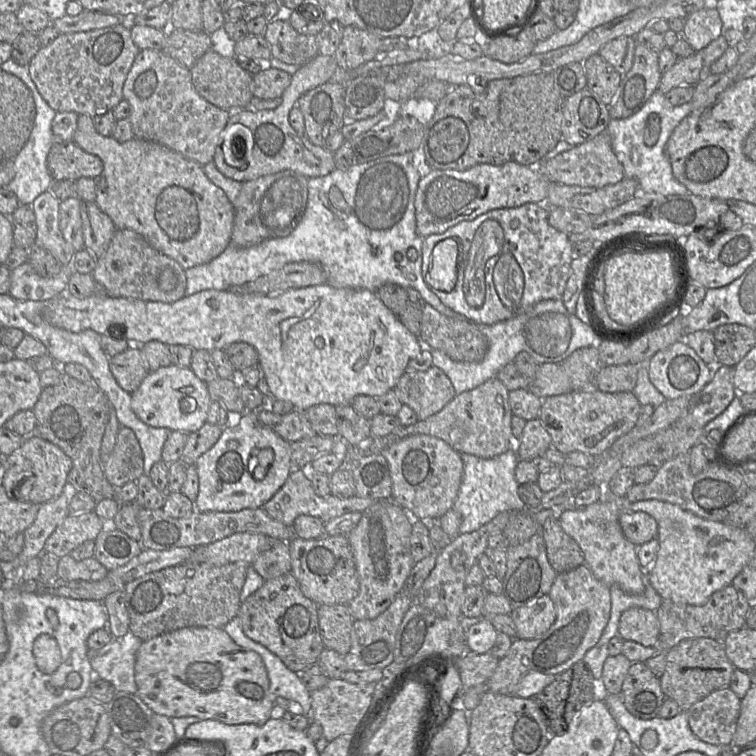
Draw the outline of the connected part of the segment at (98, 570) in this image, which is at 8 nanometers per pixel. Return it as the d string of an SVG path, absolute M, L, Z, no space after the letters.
M66 555L59 558L56 578L66 581L97 582L105 579L108 572L94 557L77 561L71 555Z

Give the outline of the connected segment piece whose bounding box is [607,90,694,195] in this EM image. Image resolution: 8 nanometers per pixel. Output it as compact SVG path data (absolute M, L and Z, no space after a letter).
M658 90L645 105L628 118L611 118L607 132L615 155L622 164L625 176L637 181L641 191L659 195L690 195L691 192L673 175L671 164L665 154L666 143L674 129L694 110L691 101L674 106Z

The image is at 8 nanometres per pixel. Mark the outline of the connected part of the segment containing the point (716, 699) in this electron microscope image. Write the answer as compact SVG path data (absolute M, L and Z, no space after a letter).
M729 687L713 691L687 710L690 729L704 742L730 746L740 708L741 699Z

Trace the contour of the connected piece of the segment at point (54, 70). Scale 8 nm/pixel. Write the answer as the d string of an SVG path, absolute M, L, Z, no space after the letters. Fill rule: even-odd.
M130 19L115 26L76 33L62 33L38 53L28 64L29 74L39 93L56 112L75 112L95 117L112 111L123 98L123 86L140 49L131 38Z

